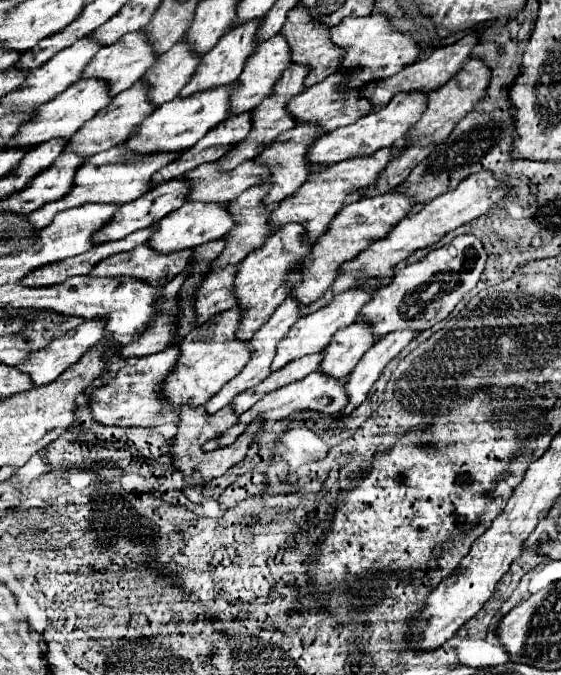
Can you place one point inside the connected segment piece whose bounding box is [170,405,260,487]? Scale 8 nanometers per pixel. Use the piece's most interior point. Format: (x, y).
(196, 427)

